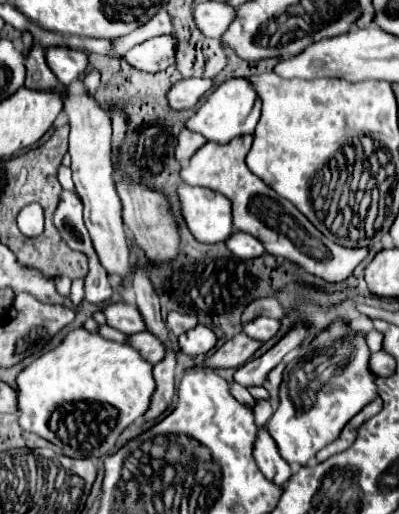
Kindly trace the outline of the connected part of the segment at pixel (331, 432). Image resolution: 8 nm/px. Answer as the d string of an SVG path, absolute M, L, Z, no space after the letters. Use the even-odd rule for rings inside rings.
M364 333L356 334L355 341L352 360L346 366L346 372L342 372L340 376L334 376L328 384L324 384L324 388L320 388L318 400L316 400L316 404L312 404L312 408L298 410L288 396L288 384L284 382L280 386L280 404L278 404L276 412L272 414L272 418L268 420L268 432L276 440L278 450L288 464L294 464L294 462L308 464L308 460L320 448L330 444L342 432L342 428L346 426L346 422L352 416L356 416L366 404L370 404L374 398L378 398L378 392L376 392L378 376L370 370L371 353L368 350ZM356 372L362 372L362 374L356 374Z

